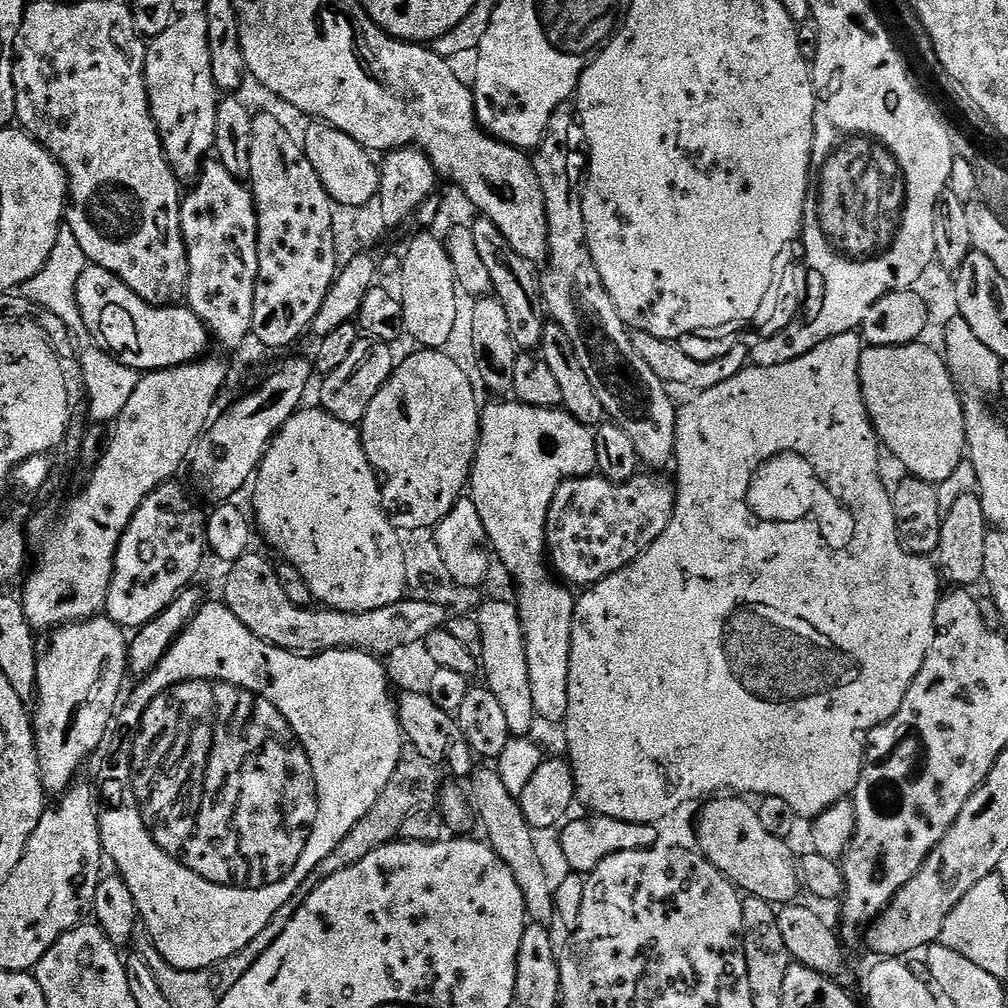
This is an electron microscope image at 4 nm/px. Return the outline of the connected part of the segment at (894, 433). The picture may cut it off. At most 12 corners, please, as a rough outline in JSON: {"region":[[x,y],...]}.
{"region":[[924,342],[868,346],[860,393],[909,477],[966,456],[964,406]]}

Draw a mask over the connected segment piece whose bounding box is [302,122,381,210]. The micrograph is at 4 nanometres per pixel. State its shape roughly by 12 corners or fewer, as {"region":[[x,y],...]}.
{"region":[[316,122],[302,147],[340,200],[363,209],[381,191],[373,153]]}

